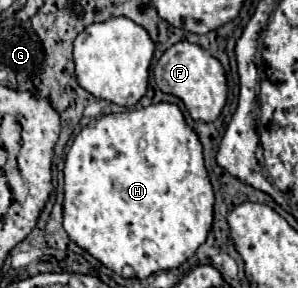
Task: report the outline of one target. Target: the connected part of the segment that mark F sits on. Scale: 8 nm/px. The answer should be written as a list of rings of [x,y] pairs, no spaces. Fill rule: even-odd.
[[[177,42],[159,58],[155,70],[155,82],[161,92],[173,94],[183,100],[189,116],[197,122],[213,122],[221,114],[227,100],[225,70],[209,52],[191,42]]]

